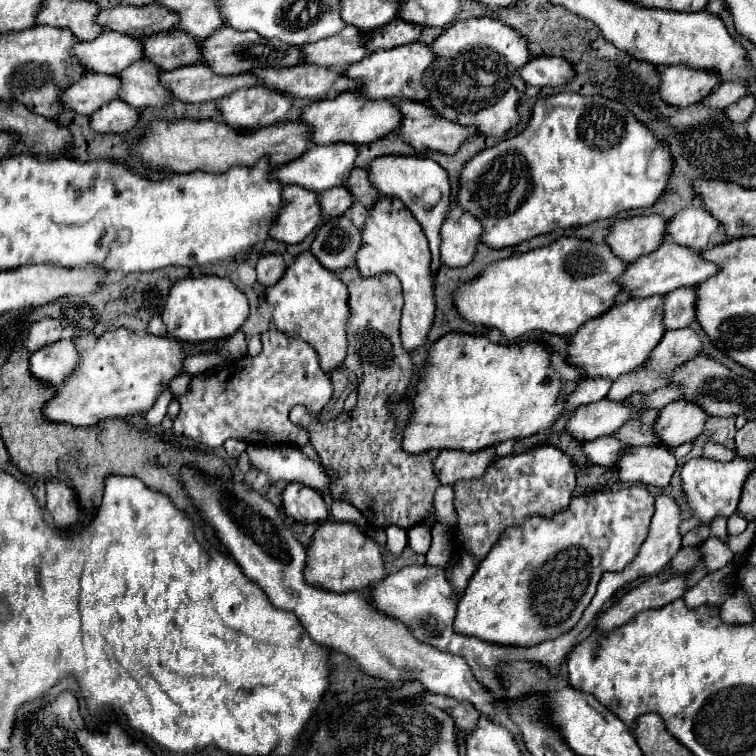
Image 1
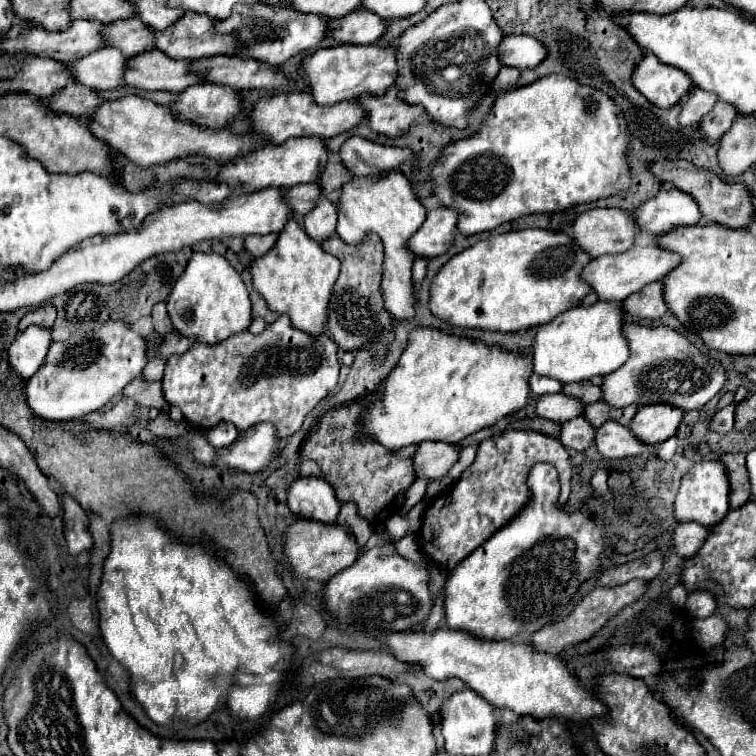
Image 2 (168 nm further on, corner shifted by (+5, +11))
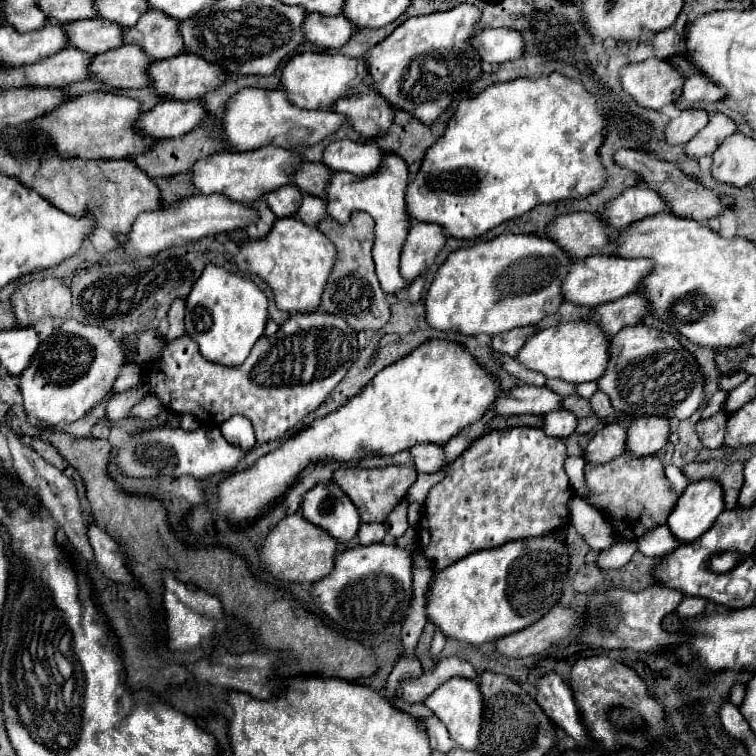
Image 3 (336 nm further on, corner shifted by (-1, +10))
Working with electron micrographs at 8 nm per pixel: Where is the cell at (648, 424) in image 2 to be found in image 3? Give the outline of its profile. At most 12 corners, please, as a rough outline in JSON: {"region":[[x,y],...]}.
{"region":[[634,418],[626,430],[626,452],[656,454],[670,434],[670,420]]}

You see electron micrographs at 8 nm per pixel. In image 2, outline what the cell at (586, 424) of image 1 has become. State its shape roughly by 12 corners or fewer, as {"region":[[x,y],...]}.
{"region":[[564,393],[542,395],[538,415],[556,423],[584,415],[584,401]]}

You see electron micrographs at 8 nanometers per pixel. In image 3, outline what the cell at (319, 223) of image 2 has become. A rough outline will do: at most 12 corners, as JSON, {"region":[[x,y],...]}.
{"region":[[302,198],[296,216],[306,224],[326,216],[322,198]]}

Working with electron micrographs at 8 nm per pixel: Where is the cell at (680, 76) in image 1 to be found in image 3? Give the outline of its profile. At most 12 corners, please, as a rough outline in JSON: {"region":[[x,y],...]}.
{"region":[[668,60],[626,64],[620,84],[638,106],[662,110],[684,78]]}

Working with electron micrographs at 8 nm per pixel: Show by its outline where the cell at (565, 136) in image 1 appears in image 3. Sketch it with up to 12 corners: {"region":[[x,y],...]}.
{"region":[[572,78],[462,100],[406,190],[478,238],[606,178]]}

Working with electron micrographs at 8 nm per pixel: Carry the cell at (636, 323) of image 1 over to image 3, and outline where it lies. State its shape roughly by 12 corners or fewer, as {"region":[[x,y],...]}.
{"region":[[578,320],[540,330],[522,366],[570,384],[598,380],[608,336]]}

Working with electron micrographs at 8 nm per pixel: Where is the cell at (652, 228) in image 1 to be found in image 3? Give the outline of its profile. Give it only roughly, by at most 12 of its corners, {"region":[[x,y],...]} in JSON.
{"region":[[592,212],[554,218],[546,236],[574,260],[610,248]]}

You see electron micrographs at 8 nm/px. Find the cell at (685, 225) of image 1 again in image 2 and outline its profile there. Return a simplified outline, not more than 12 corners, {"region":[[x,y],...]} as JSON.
{"region":[[662,189],[634,211],[640,229],[656,237],[698,225],[696,199]]}

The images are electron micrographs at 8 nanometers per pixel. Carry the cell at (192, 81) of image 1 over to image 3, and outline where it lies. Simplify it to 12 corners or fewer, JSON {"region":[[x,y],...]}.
{"region":[[138,46],[96,54],[90,78],[110,88],[150,86]]}

